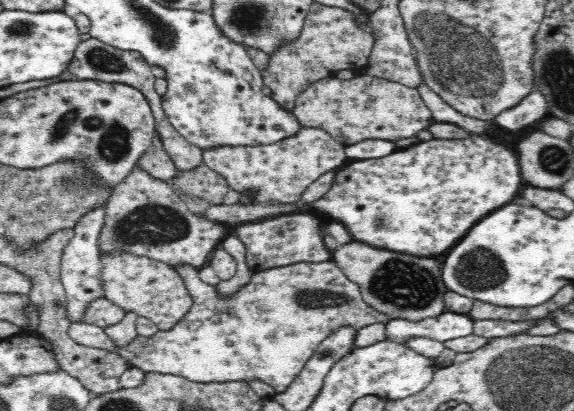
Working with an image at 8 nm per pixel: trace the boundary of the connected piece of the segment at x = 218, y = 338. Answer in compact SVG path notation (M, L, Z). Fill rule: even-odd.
M333 260L322 263L298 262L253 273L250 282L242 286L230 299L222 299L215 286L206 284L199 277L198 268L184 263L174 267L183 278L193 299L193 306L171 330L159 330L150 337L138 336L136 341L128 346L117 348L108 339L104 329L76 322L69 328L71 339L85 347L112 351L122 356L131 367L138 368L145 374L177 375L204 384L230 381L249 383L252 380L261 380L272 386L276 393L282 394L290 383L300 376L320 342L326 340L336 328L352 326L358 331L372 324L386 324L390 320L386 314L376 311L364 302L359 286L352 282Z

